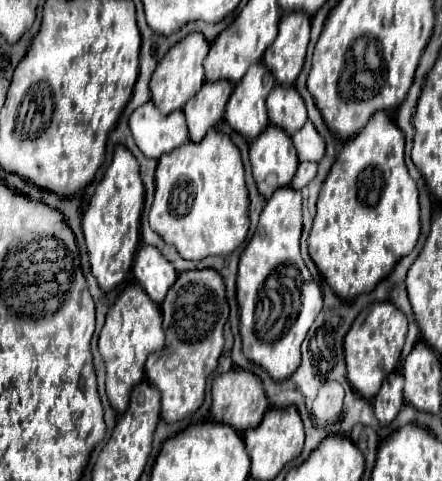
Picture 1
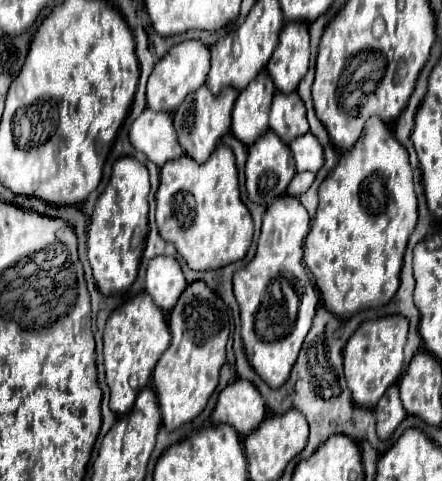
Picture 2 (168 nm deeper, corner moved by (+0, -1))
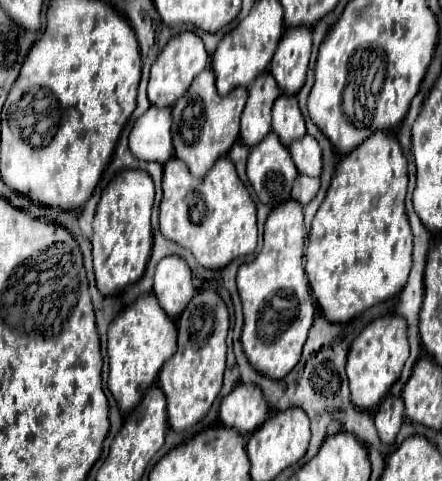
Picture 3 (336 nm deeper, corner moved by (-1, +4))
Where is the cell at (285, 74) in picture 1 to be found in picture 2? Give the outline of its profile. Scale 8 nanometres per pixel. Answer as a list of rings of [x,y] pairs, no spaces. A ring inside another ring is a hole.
[[[285,24],[279,44],[267,64],[267,72],[271,80],[275,80],[275,88],[279,88],[279,92],[297,90],[299,80],[307,72],[309,56],[307,24]]]

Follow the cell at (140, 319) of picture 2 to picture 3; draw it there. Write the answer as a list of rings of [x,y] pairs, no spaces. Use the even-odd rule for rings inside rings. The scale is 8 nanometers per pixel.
[[[150,293],[136,299],[130,307],[116,315],[108,327],[108,357],[110,377],[108,389],[112,391],[122,413],[130,413],[140,403],[144,391],[156,381],[160,367],[176,353],[176,323],[164,315],[158,299]]]

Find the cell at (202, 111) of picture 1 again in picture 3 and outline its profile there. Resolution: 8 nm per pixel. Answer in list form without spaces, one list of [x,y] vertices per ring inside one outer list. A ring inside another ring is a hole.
[[[206,69],[192,81],[184,97],[178,99],[178,103],[172,107],[174,155],[188,165],[194,177],[204,177],[216,163],[216,159],[226,155],[232,143],[238,139],[238,121],[246,97],[248,91],[244,87],[236,87],[236,91],[220,97],[214,85],[214,73]]]

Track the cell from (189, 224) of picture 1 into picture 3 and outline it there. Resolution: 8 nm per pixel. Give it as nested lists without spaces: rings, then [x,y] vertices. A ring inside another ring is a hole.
[[[172,157],[164,165],[162,191],[160,233],[190,249],[198,265],[204,269],[222,269],[236,257],[254,253],[258,243],[256,205],[250,199],[248,189],[238,179],[230,157],[218,159],[216,167],[212,167],[204,179],[196,179],[180,159]]]

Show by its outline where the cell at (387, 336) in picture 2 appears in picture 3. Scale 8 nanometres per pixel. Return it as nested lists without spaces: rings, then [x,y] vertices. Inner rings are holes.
[[[400,315],[378,317],[362,329],[362,333],[352,341],[348,353],[348,381],[352,403],[360,409],[376,409],[376,405],[390,391],[394,381],[398,381],[402,367],[408,359],[408,325]]]

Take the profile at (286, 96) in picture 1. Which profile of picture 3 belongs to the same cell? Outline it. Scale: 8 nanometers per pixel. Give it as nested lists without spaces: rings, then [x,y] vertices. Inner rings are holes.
[[[280,95],[280,99],[276,99],[272,107],[272,131],[284,145],[290,145],[306,135],[306,125],[296,95]]]

